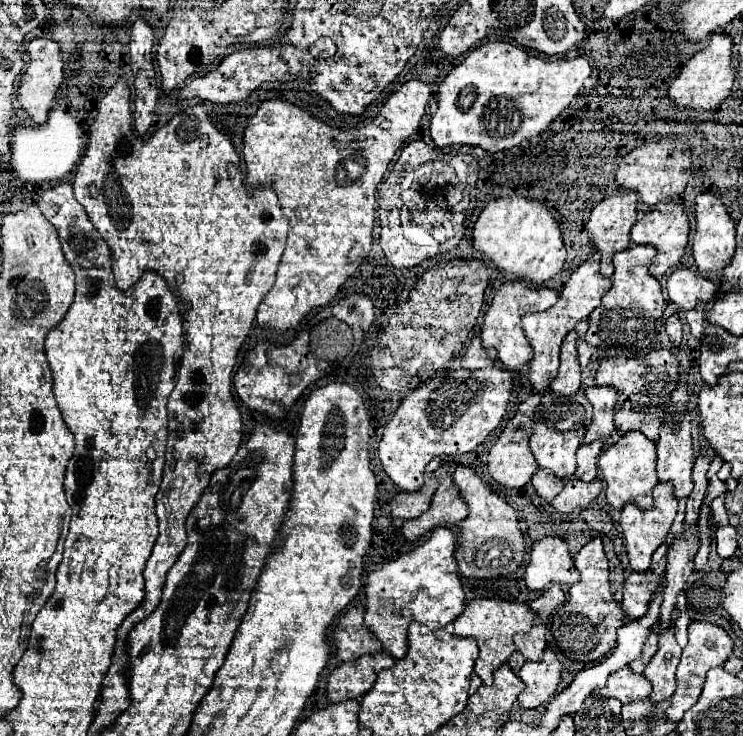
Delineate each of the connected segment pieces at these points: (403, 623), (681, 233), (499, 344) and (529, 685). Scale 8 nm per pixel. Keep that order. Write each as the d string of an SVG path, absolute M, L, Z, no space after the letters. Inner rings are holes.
M438 527L424 541L424 545L408 551L406 555L400 555L398 559L368 575L364 587L364 623L376 641L382 643L384 651L388 651L394 659L402 659L406 653L406 633L412 621L428 625L430 629L442 629L462 613L466 597L456 571L454 547L454 533L446 527Z
M664 201L656 209L644 213L640 217L640 221L634 223L634 227L630 231L630 239L636 245L652 245L652 247L656 247L658 255L656 255L654 263L650 265L650 273L656 279L660 279L684 255L684 249L686 249L686 243L688 243L688 231L690 231L690 223L688 223L688 217L686 217L684 209L680 205L676 205L676 203L672 203L672 201Z
M520 281L504 283L496 291L496 295L494 295L486 315L484 315L482 333L480 333L482 347L484 349L494 347L498 351L500 361L506 365L506 369L518 369L518 367L526 365L530 361L530 357L532 357L532 349L530 349L530 345L528 345L526 337L524 337L524 329L522 329L520 321L522 321L522 317L526 313L546 311L548 307L552 307L556 303L556 299L558 299L558 293L554 289L546 289L546 287L538 289L536 285L528 285L528 283L520 283Z
M546 649L540 663L526 661L518 671L518 675L526 685L526 693L532 695L536 705L544 705L546 701L552 699L552 695L558 689L560 671L562 671L560 661L550 649Z

